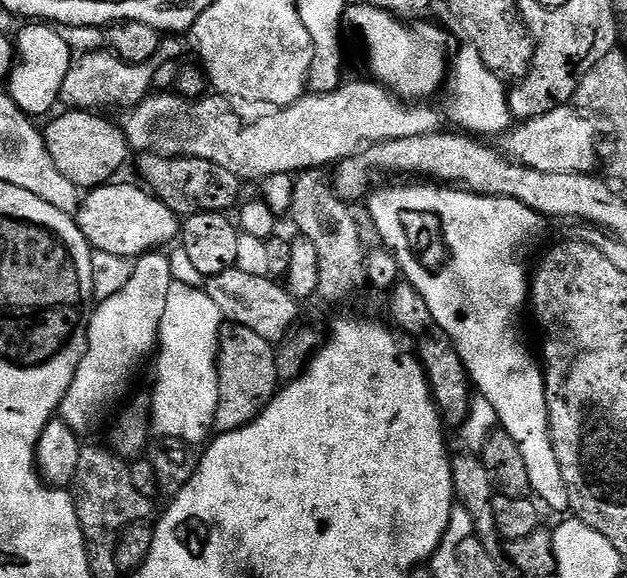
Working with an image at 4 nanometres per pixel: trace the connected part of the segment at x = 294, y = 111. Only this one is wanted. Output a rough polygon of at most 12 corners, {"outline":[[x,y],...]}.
{"outline":[[343,81],[245,126],[225,96],[154,92],[131,151],[247,183],[439,133],[439,111]]}

